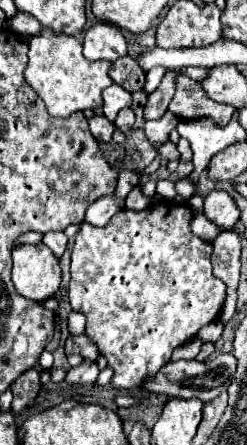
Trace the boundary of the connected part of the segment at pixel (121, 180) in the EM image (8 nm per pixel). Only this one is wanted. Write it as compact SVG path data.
M122 170L120 176L118 176L118 188L116 188L114 196L116 198L126 198L136 184L138 184L138 174L130 172L130 170Z

